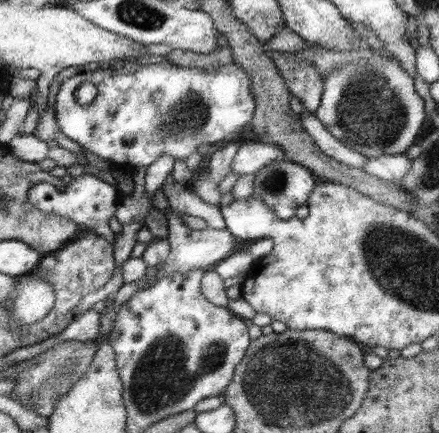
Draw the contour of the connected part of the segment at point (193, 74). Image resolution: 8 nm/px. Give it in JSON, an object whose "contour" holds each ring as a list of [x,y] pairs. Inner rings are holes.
{"contour":[[[166,60],[156,64],[138,64],[138,67],[108,65],[86,74],[78,72],[61,82],[53,110],[58,125],[70,140],[74,140],[84,150],[88,149],[92,154],[104,158],[110,168],[132,173],[138,166],[144,168],[154,164],[160,156],[186,159],[204,143],[212,150],[215,149],[220,140],[242,132],[242,128],[251,122],[255,108],[250,77],[240,65],[232,63],[204,71],[196,67],[184,68]],[[84,82],[92,82],[96,86],[96,97],[91,104],[79,104],[73,97],[76,88]]]}

